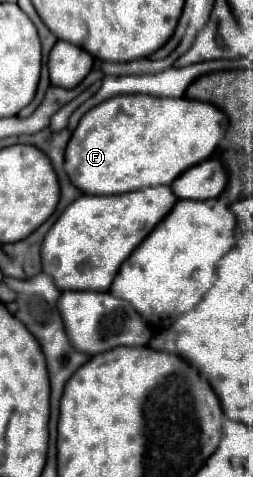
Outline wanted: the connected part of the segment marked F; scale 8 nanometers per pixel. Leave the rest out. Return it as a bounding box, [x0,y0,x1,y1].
[67,95,227,195]

